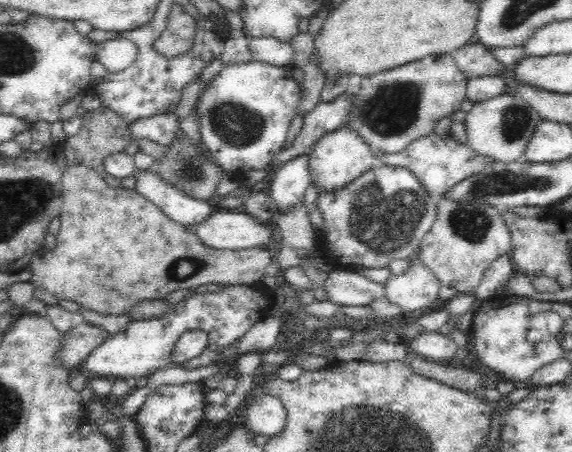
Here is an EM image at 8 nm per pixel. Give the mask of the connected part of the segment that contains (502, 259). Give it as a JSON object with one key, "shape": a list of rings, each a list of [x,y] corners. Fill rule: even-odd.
{"shape":[[[509,253],[499,256],[485,269],[475,296],[482,300],[495,296],[497,290],[503,288],[514,273],[515,267],[511,262]]]}

